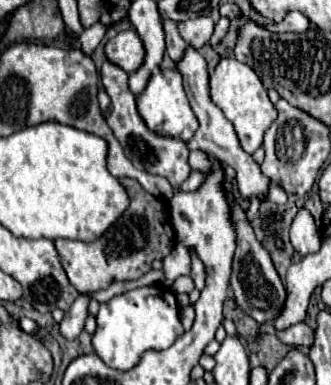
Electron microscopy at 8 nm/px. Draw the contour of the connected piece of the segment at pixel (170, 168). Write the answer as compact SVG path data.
M104 62L102 70L100 70L100 78L102 78L104 90L108 92L108 96L112 100L112 110L110 110L110 116L108 116L108 126L112 128L114 136L122 144L126 158L138 170L144 170L144 172L156 174L156 176L164 176L172 184L172 188L178 190L180 184L192 172L192 168L188 164L188 146L186 146L186 142L164 138L164 136L156 136L154 132L150 132L146 128L144 120L140 118L140 114L136 110L136 98L132 96L130 88L128 88L128 74L122 68L116 68L114 64Z

